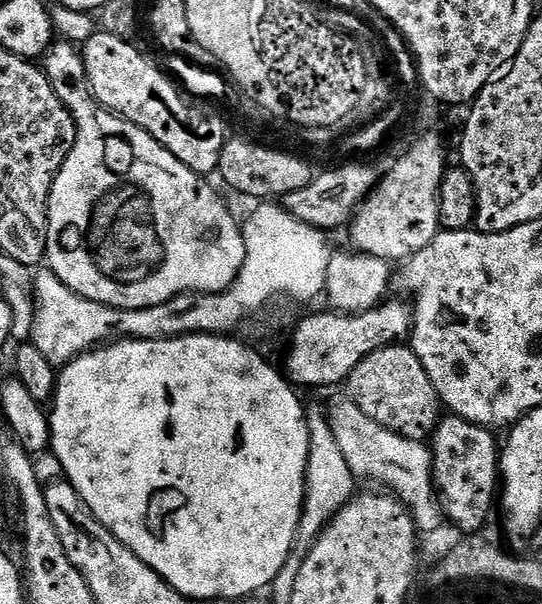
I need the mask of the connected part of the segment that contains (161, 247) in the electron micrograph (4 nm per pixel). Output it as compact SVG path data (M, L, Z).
M67 40L57 41L43 59L42 69L47 74L58 100L62 100L62 104L70 111L72 119L76 122L76 143L70 156L66 156L66 164L62 164L62 168L54 180L48 201L47 269L56 273L58 280L62 280L62 284L66 284L66 288L78 292L78 296L82 296L86 300L131 310L154 308L154 304L166 304L171 298L177 298L180 294L220 294L223 290L228 290L244 266L246 244L241 223L239 221L236 223L236 218L228 211L227 204L214 191L208 190L207 184L204 183L207 181L201 175L186 168L186 164L182 164L182 160L178 160L170 151L162 148L162 144L158 144L158 140L154 140L133 122L127 122L125 118L113 114L111 110L105 110L97 102L96 97L88 89L83 53L73 43Z

